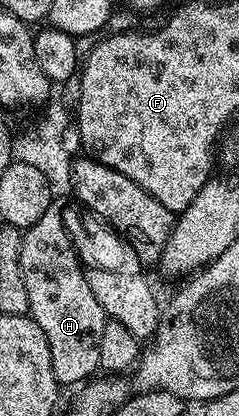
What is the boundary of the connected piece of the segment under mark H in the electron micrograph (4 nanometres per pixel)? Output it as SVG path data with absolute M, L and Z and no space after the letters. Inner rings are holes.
M49 205L42 217L22 232L19 267L23 267L23 284L27 286L28 316L39 323L43 335L47 335L51 371L55 371L58 386L80 386L101 369L99 339L107 318L87 283L85 269L67 235L64 212L59 205Z

